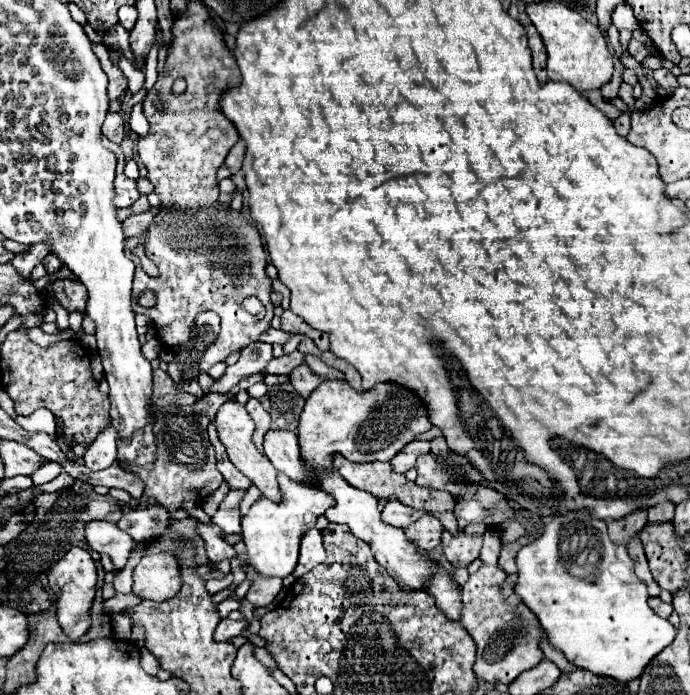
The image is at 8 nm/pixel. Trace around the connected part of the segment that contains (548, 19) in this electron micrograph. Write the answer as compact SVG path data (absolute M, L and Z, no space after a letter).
M543 2L543 4L527 4L527 16L531 18L533 26L543 38L547 48L547 74L549 80L563 80L569 82L577 92L585 94L591 90L601 90L605 84L611 82L613 74L613 54L607 46L605 34L585 20L573 8L561 2Z

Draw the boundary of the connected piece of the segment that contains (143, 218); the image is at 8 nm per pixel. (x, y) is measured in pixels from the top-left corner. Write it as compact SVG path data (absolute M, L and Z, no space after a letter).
M147 210L143 214L135 214L135 216L129 216L125 222L123 222L123 230L125 230L125 236L127 238L141 238L149 226L153 224L155 220L155 212L153 210Z

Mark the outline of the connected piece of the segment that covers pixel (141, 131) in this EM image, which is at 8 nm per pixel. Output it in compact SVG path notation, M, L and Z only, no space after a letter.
M135 104L133 110L131 110L129 126L131 126L131 130L137 132L139 136L147 136L147 134L149 134L149 122L147 122L147 118L143 116L143 110L141 110L139 104Z

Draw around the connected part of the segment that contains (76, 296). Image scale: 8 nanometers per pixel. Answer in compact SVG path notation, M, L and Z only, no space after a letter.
M57 278L53 282L53 296L67 308L67 310L81 310L87 304L87 290L77 280Z

